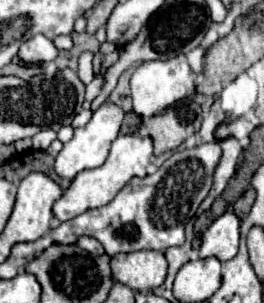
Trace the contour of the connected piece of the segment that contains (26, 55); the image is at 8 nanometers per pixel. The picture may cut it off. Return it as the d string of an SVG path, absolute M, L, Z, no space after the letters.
M42 34L26 40L22 46L20 46L20 52L18 52L18 58L26 64L40 64L40 62L52 62L54 58L58 56L58 50L54 48L52 40L44 38Z

